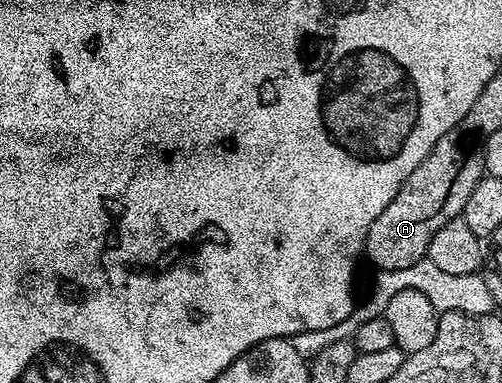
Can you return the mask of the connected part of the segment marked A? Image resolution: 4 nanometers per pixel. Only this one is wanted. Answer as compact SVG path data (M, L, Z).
M453 131L442 135L429 149L428 154L417 164L416 170L404 180L404 185L394 195L382 215L374 219L374 223L368 228L368 236L364 239L363 252L377 266L377 270L401 269L410 267L415 261L425 260L428 252L428 244L432 237L445 223L452 220L454 210L448 206L448 192L456 185L456 176L460 173L460 137L459 132Z

